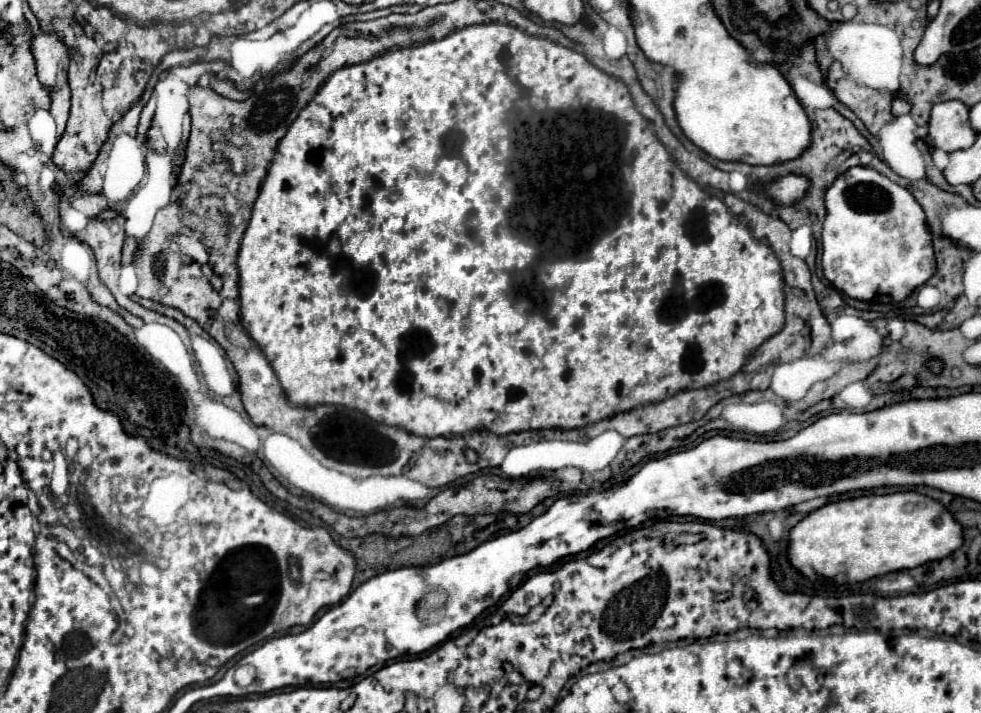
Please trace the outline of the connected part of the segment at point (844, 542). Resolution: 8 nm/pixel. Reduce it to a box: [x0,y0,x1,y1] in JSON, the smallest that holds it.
[786,491,962,585]

